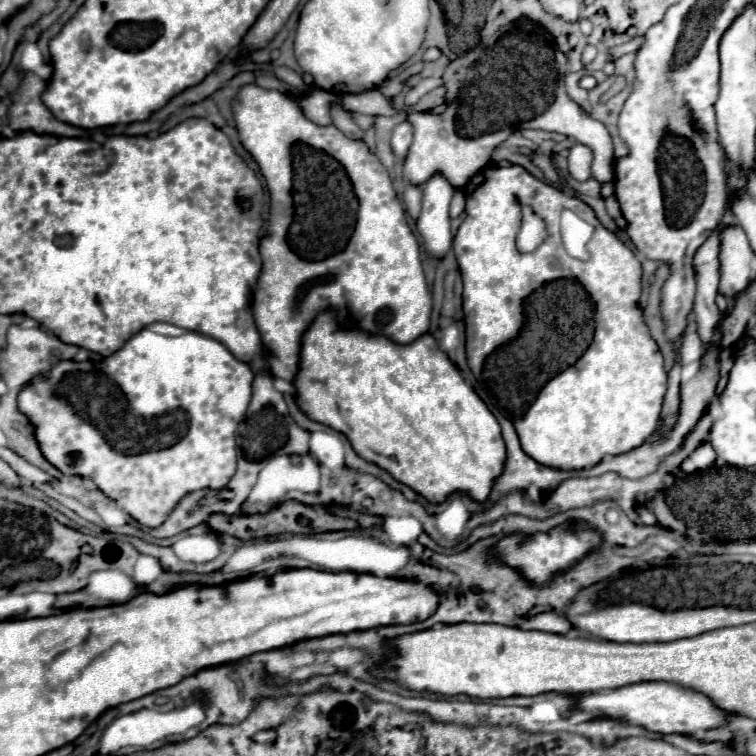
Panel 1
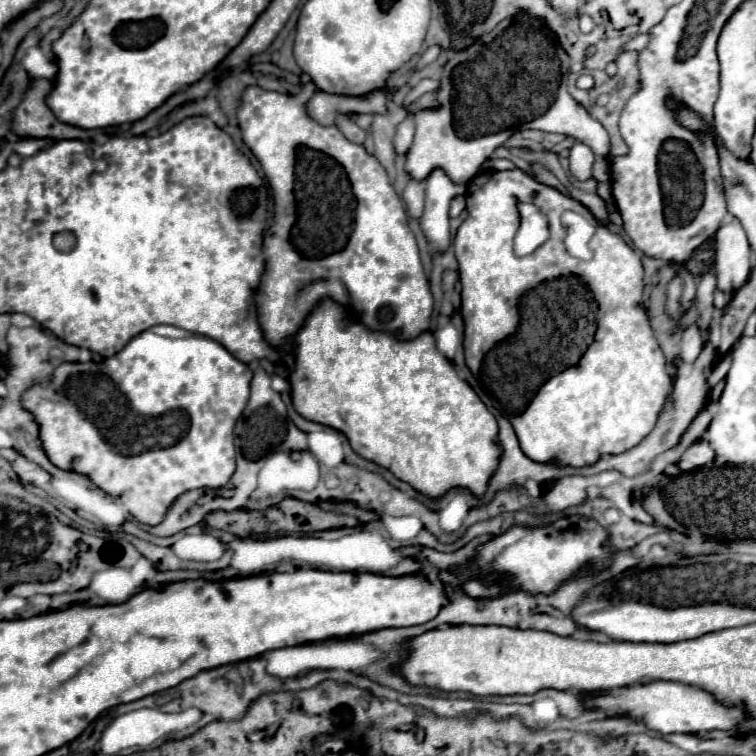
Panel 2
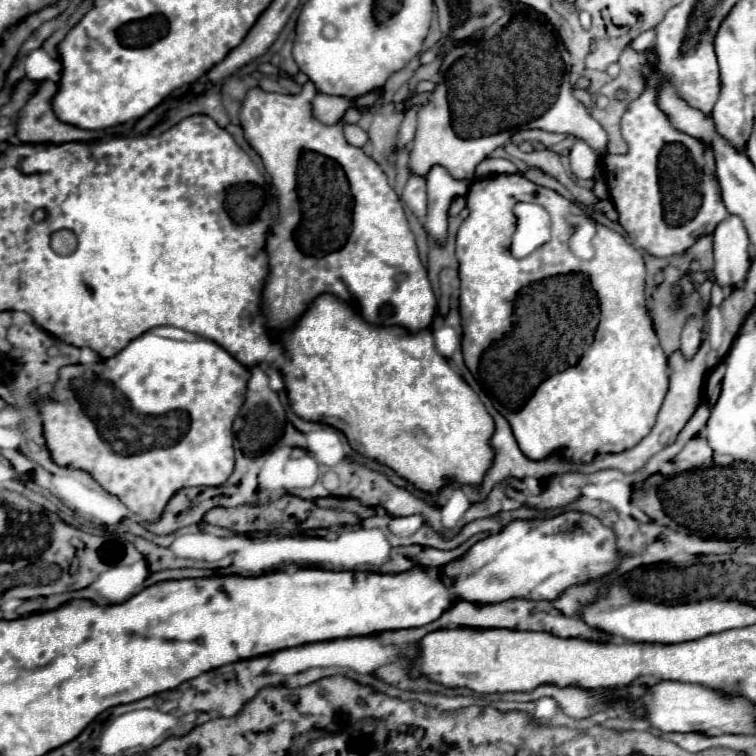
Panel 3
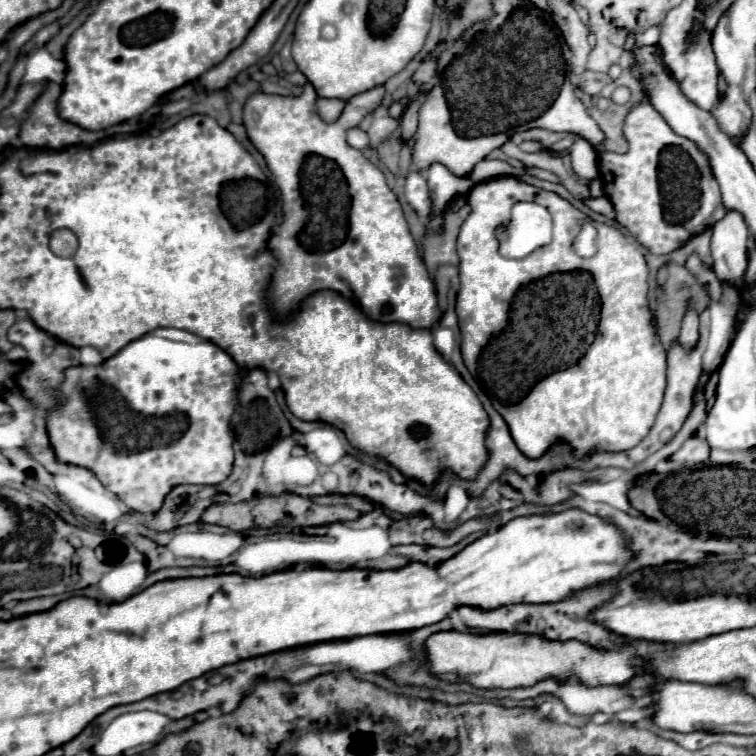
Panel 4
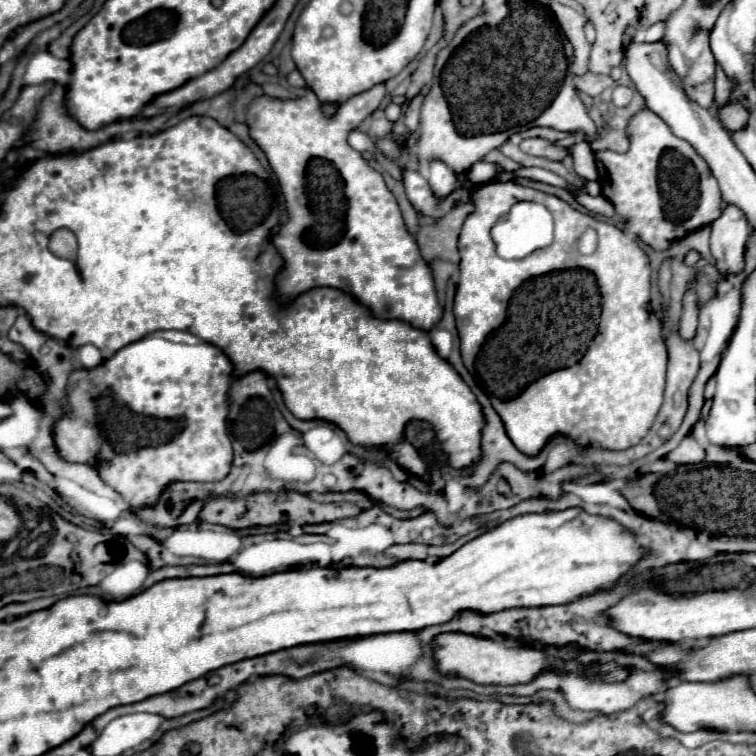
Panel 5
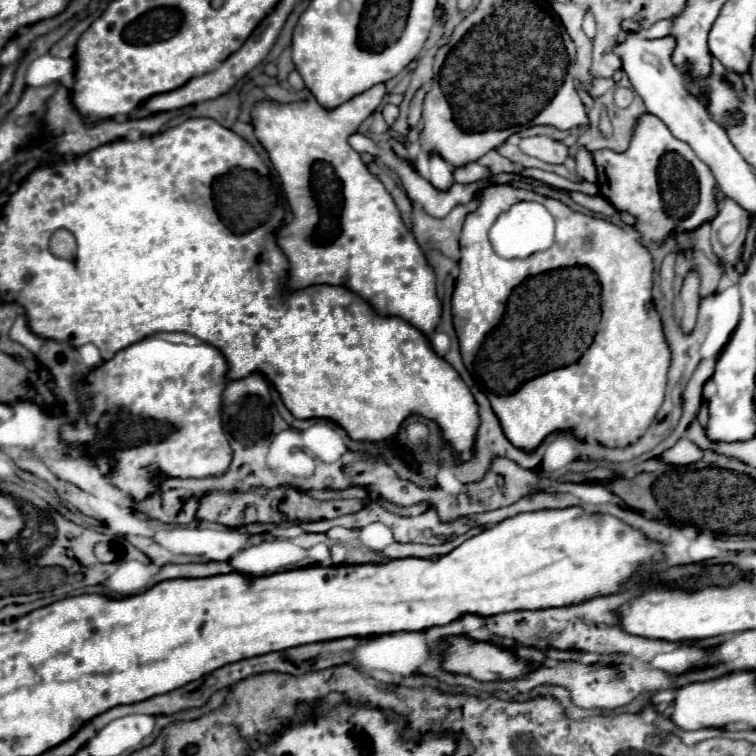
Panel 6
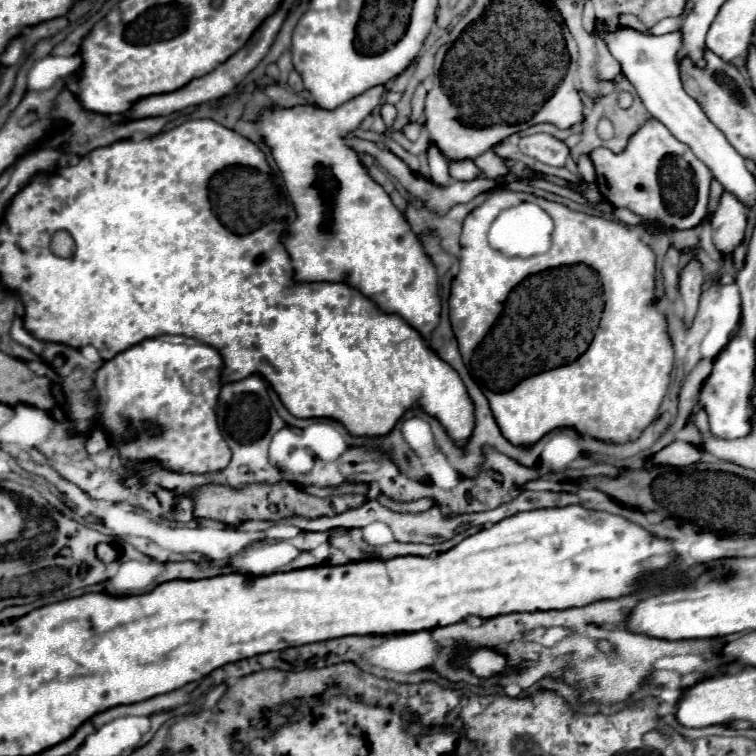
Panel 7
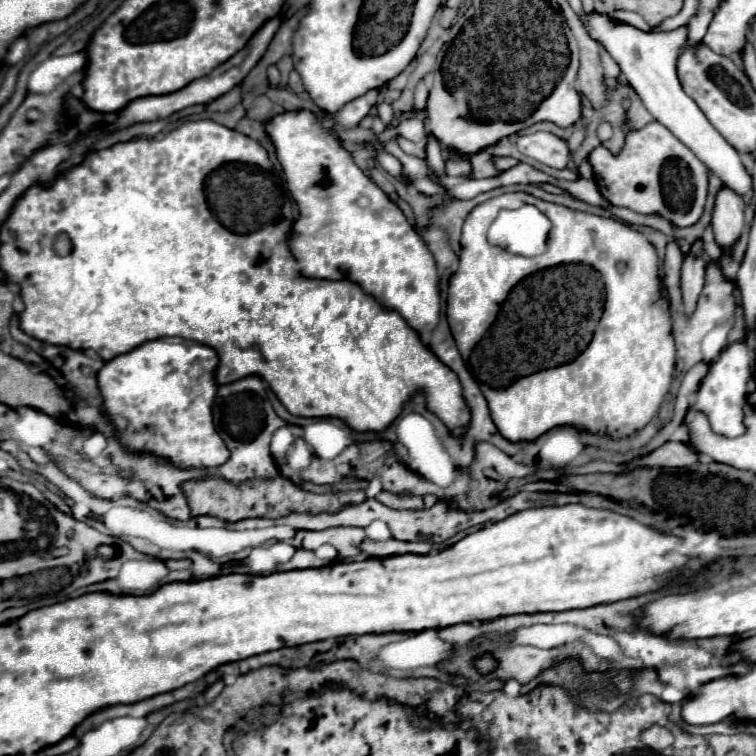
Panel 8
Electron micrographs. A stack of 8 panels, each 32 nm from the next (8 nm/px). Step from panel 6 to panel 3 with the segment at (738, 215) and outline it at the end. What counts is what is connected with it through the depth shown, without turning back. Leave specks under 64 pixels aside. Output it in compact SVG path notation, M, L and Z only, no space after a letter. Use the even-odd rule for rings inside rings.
M738 216L720 222L714 232L714 276L720 288L736 288L750 268L750 242Z

